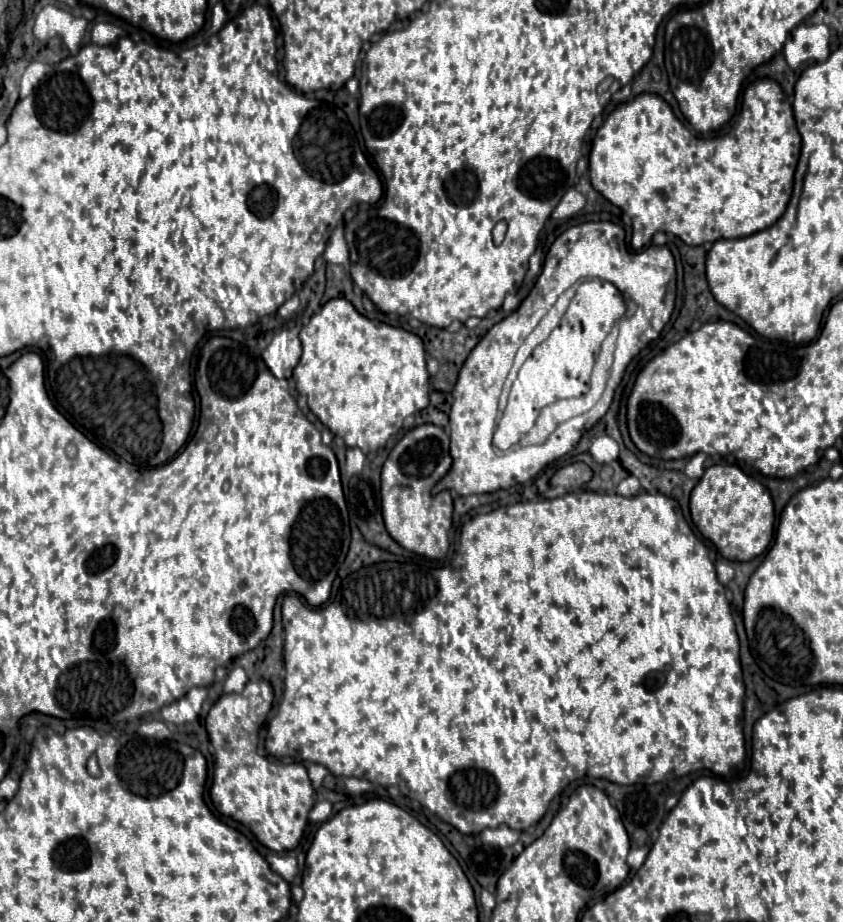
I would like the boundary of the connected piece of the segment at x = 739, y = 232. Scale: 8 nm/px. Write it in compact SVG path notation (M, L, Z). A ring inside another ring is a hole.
M771 78L751 82L743 92L737 122L727 134L711 138L697 136L685 128L661 96L639 94L633 100L619 104L597 130L589 154L589 176L597 192L631 216L631 246L635 250L649 244L651 236L659 230L671 232L691 246L699 246L715 242L715 238L743 238L777 222L791 198L799 146L801 142L791 104L781 86Z

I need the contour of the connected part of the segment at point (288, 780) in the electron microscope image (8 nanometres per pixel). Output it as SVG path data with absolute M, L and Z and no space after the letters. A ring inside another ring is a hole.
M253 680L253 682L247 682L241 694L221 694L219 700L211 706L205 720L209 740L215 748L215 770L213 770L213 784L211 784L209 796L211 796L213 806L223 816L229 816L241 822L243 826L247 826L263 846L275 852L285 852L285 850L293 850L303 836L303 830L307 826L307 816L313 806L313 786L309 782L305 766L295 764L293 761L275 764L257 754L259 728L269 714L271 704L273 704L271 684L265 680Z

